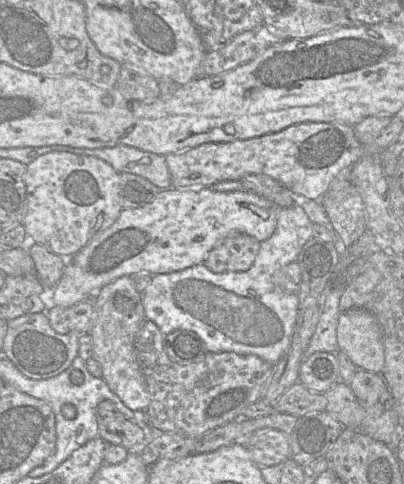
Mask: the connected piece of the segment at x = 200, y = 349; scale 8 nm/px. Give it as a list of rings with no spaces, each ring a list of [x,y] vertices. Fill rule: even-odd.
[[[176,329],[163,336],[163,347],[170,360],[179,364],[200,361],[208,352],[195,332]]]

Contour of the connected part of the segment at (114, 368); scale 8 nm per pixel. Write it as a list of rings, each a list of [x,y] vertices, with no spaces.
[[[130,276],[119,277],[103,286],[97,292],[94,321],[89,331],[92,337],[92,358],[100,364],[102,368],[102,378],[106,381],[109,388],[132,411],[147,411],[150,403],[150,394],[147,391],[136,352],[136,337],[145,319],[142,293],[136,290]]]

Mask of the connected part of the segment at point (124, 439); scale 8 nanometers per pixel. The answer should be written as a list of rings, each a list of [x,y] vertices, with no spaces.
[[[98,414],[99,436],[107,443],[125,447],[141,455],[148,440],[144,431],[133,421],[124,418],[103,418]]]

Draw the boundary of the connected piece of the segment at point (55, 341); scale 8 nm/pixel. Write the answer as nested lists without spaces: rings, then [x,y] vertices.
[[[46,310],[26,314],[10,320],[6,324],[3,352],[26,377],[48,379],[67,369],[78,356],[81,333],[59,334],[50,326]]]

